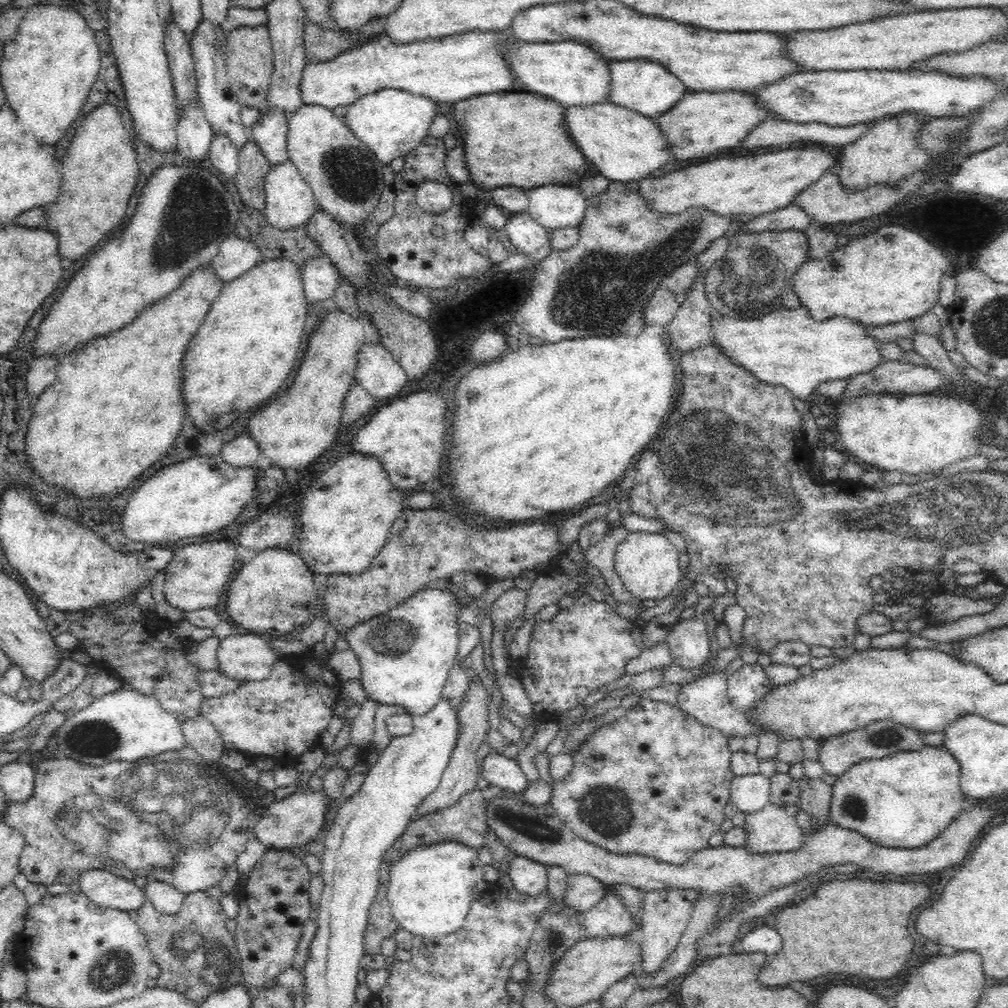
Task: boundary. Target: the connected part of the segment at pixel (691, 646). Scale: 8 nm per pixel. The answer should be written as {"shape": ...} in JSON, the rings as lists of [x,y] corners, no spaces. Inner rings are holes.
{"shape":[[[703,614],[682,619],[667,634],[672,662],[686,669],[698,669],[710,654]]]}

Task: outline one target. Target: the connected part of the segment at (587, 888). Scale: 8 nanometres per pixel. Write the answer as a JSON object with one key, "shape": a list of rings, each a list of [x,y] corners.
{"shape":[[[573,874],[568,877],[564,903],[577,914],[583,914],[596,906],[607,891],[608,886],[596,877]]]}

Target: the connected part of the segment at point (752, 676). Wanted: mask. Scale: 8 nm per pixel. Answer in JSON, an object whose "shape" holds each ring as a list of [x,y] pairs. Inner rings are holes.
{"shape":[[[759,663],[743,664],[727,678],[727,697],[730,704],[741,713],[759,703],[775,685],[768,680],[764,667]]]}

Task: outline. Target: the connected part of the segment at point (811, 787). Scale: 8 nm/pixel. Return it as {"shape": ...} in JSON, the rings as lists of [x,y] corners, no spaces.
{"shape":[[[808,777],[799,781],[798,786],[800,809],[814,819],[814,830],[818,824],[828,823],[830,804],[832,804],[832,787],[824,783],[821,778]]]}

